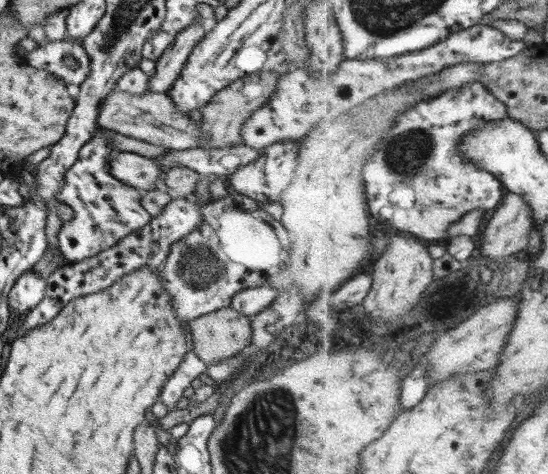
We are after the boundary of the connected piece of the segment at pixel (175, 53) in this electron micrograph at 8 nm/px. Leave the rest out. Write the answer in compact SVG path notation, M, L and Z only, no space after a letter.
M201 21L189 24L183 28L169 47L155 61L154 74L148 78L147 92L166 94L169 87L177 79L191 50L204 36L206 28Z

